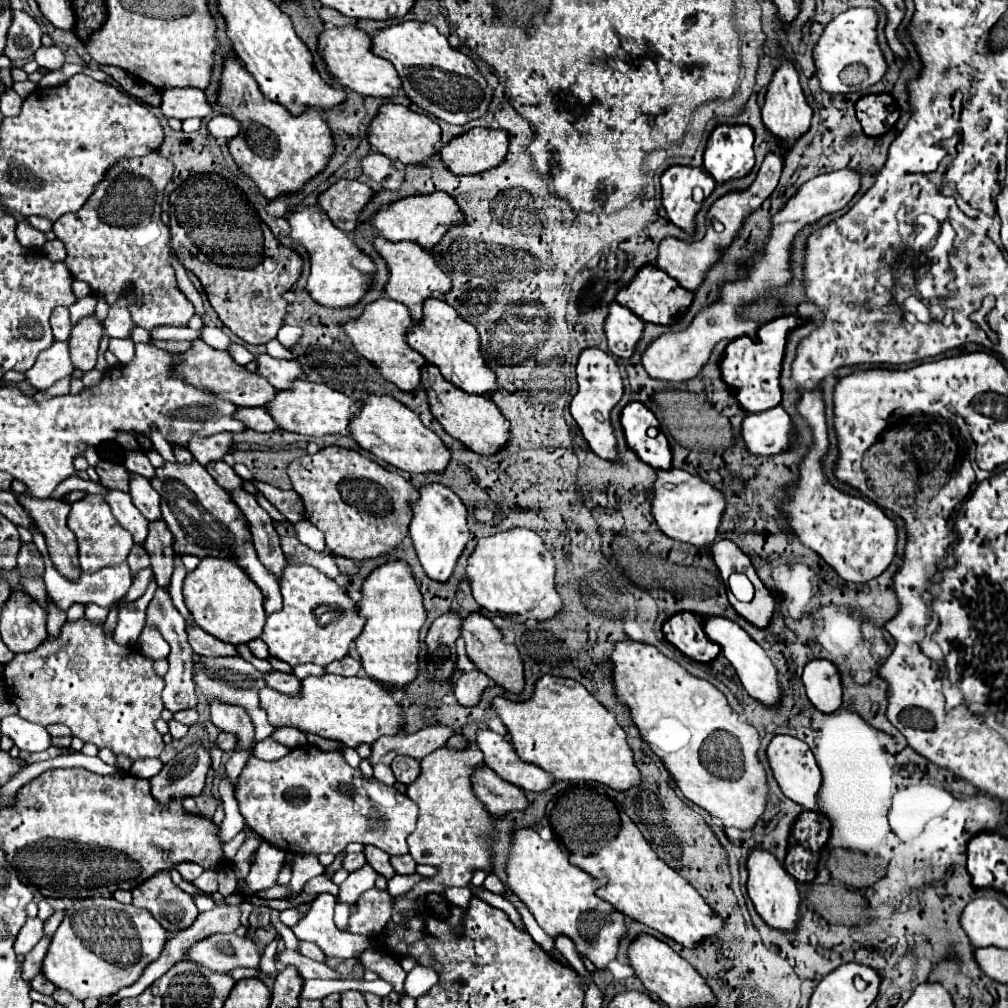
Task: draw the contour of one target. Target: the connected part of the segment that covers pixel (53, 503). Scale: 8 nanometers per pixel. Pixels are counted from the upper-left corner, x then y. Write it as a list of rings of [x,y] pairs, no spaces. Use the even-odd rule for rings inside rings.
[[[14,494],[18,504],[30,512],[36,526],[46,538],[48,552],[56,568],[68,578],[78,580],[80,578],[80,564],[78,564],[78,544],[76,536],[70,532],[66,518],[70,512],[70,504],[62,500],[52,498],[34,498],[34,496],[22,496]]]

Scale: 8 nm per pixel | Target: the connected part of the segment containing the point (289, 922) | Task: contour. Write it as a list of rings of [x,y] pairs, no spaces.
[[[293,907],[281,911],[279,913],[279,920],[288,927],[294,926],[294,924],[296,924],[300,920],[298,907]]]

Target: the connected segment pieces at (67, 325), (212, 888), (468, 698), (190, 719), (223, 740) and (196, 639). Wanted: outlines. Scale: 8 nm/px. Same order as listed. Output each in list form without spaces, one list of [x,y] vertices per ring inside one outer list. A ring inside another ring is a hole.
[[[62,306],[56,308],[56,310],[52,312],[50,324],[52,324],[52,332],[54,332],[54,338],[56,338],[56,340],[68,340],[68,338],[70,338],[72,322],[70,322],[68,308],[62,308]]]
[[[206,870],[200,878],[196,878],[196,880],[194,880],[194,884],[196,884],[200,890],[208,892],[208,894],[216,892],[216,888],[218,888],[218,882],[216,882],[216,872],[214,872],[214,870]]]
[[[464,672],[458,684],[458,702],[462,706],[476,706],[480,702],[482,692],[490,686],[490,680],[480,672]]]
[[[192,708],[192,710],[180,710],[180,712],[176,712],[176,714],[174,714],[174,720],[182,722],[182,724],[186,724],[186,726],[192,726],[192,724],[196,724],[196,722],[200,720],[200,716],[198,716],[198,712]]]
[[[220,732],[220,736],[218,736],[218,746],[220,746],[220,750],[226,750],[226,752],[230,752],[230,750],[234,750],[236,748],[236,744],[238,744],[238,738],[234,736],[234,734],[230,734],[230,732]]]
[[[198,626],[188,628],[188,642],[190,642],[194,654],[198,654],[198,656],[238,656],[236,646],[216,640],[214,636],[206,634]]]

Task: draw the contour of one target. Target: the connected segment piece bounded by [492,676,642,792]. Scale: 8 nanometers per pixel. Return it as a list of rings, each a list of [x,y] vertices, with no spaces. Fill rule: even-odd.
[[[542,676],[536,682],[536,690],[530,700],[510,702],[506,698],[494,698],[492,706],[506,724],[518,756],[550,772],[556,780],[594,780],[618,792],[626,792],[642,784],[640,770],[634,764],[632,748],[626,742],[626,732],[616,722],[614,712],[606,710],[580,682],[558,676]]]

